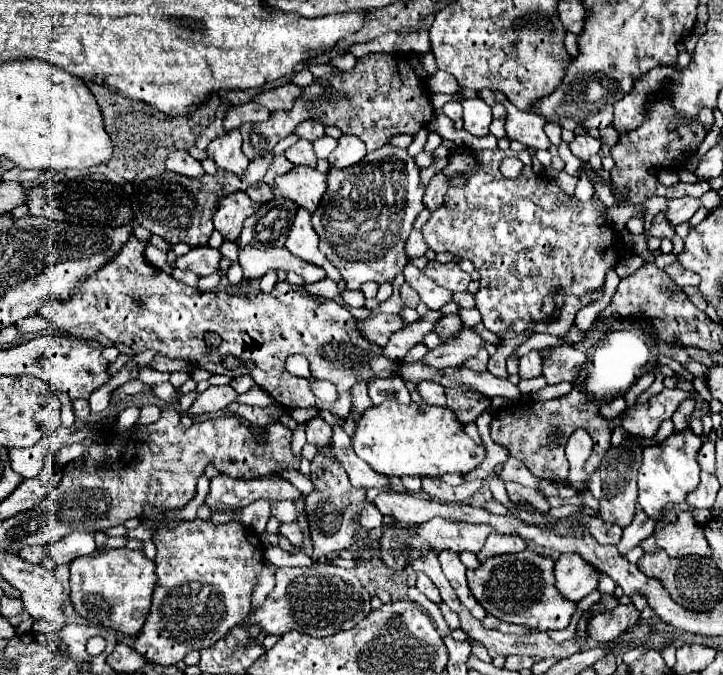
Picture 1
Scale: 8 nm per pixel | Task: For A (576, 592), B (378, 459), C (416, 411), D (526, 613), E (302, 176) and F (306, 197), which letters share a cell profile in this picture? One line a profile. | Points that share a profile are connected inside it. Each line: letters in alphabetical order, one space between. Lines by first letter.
A
B C
D
E F

